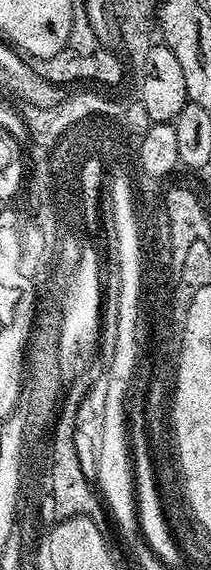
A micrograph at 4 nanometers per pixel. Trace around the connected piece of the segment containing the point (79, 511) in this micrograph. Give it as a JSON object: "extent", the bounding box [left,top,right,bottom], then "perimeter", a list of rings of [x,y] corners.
{"extent":[51,374,109,528],"perimeter":[[[90,374],[81,375],[67,385],[61,395],[57,438],[55,438],[52,452],[51,507],[53,511],[56,511],[56,516],[59,519],[72,519],[74,515],[80,515],[81,517],[89,517],[89,521],[93,521],[93,525],[106,528],[109,523],[108,512],[105,510],[104,502],[97,494],[92,480],[87,479],[85,473],[81,473],[77,449],[73,445],[73,429],[77,421],[77,405],[81,401],[81,397],[85,397],[91,380],[92,376]]]}

